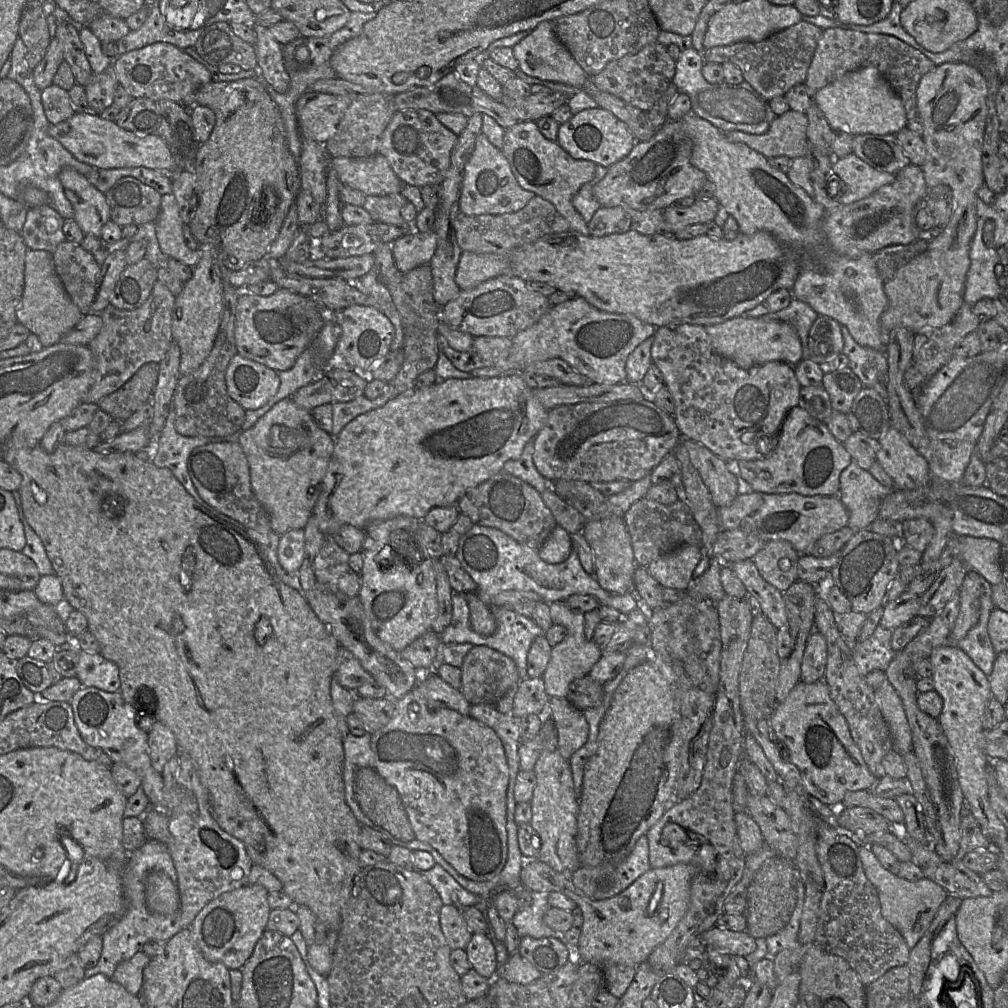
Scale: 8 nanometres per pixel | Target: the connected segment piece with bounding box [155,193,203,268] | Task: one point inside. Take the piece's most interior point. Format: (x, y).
(169, 226)

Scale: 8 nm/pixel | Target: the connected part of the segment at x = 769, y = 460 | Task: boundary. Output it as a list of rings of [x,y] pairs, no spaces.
[[[796,406],[791,408],[785,416],[776,438],[777,442],[774,448],[769,451],[769,446],[763,451],[763,455],[768,452],[768,456],[732,463],[736,474],[746,489],[766,494],[797,493],[803,496],[838,496],[840,474],[851,463],[852,457],[844,445],[834,438],[824,422],[813,418],[804,409]]]

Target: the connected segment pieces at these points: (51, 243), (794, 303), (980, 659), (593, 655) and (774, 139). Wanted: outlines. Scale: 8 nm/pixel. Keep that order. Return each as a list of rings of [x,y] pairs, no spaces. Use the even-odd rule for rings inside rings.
[[[50,205],[27,208],[21,235],[28,248],[52,253],[66,240],[64,222],[65,219]]]
[[[792,298],[789,305],[777,312],[768,312],[758,319],[781,321],[791,324],[798,333],[803,347],[803,357],[805,359],[805,342],[808,331],[819,316],[808,304]]]
[[[982,579],[982,599],[977,622],[972,626],[967,634],[955,645],[972,659],[987,676],[993,670],[997,653],[995,652],[988,634],[988,620],[993,607],[991,600],[991,584]]]
[[[568,599],[552,602],[549,607],[553,623],[564,626],[567,634],[560,643],[551,648],[551,658],[542,680],[549,697],[567,698],[570,684],[575,679],[589,673],[594,664],[601,658],[604,648],[594,640],[586,639],[584,615],[574,612],[569,605]]]
[[[790,109],[777,116],[764,134],[749,134],[739,130],[723,132],[728,140],[743,143],[766,158],[784,156],[795,159],[805,157],[807,153],[807,127],[807,115]]]

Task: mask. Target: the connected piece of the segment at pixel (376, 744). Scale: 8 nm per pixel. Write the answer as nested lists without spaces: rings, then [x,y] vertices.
[[[419,680],[418,684],[410,692],[405,694],[400,699],[395,700],[395,711],[390,721],[381,729],[371,734],[371,748],[374,753],[374,769],[385,779],[385,781],[389,785],[393,786],[398,791],[403,807],[406,811],[407,817],[409,819],[409,822],[415,834],[415,838],[417,838],[419,841],[429,844],[432,848],[438,851],[439,854],[444,858],[444,860],[447,863],[449,863],[460,875],[464,876],[465,878],[468,878],[474,881],[489,881],[493,879],[494,877],[496,877],[498,874],[500,874],[500,872],[503,870],[505,866],[507,855],[508,855],[508,849],[507,849],[508,835],[507,835],[507,828],[506,828],[506,825],[507,825],[506,824],[506,810],[507,810],[506,795],[507,795],[507,789],[509,785],[509,767],[508,767],[507,758],[505,755],[502,742],[500,738],[498,737],[498,735],[496,734],[496,732],[492,728],[488,727],[487,725],[481,723],[480,721],[476,719],[471,718],[469,715],[463,716],[457,711],[449,709],[449,708],[443,708],[443,707],[437,708],[437,709],[430,708],[428,701],[420,688],[420,680]]]

